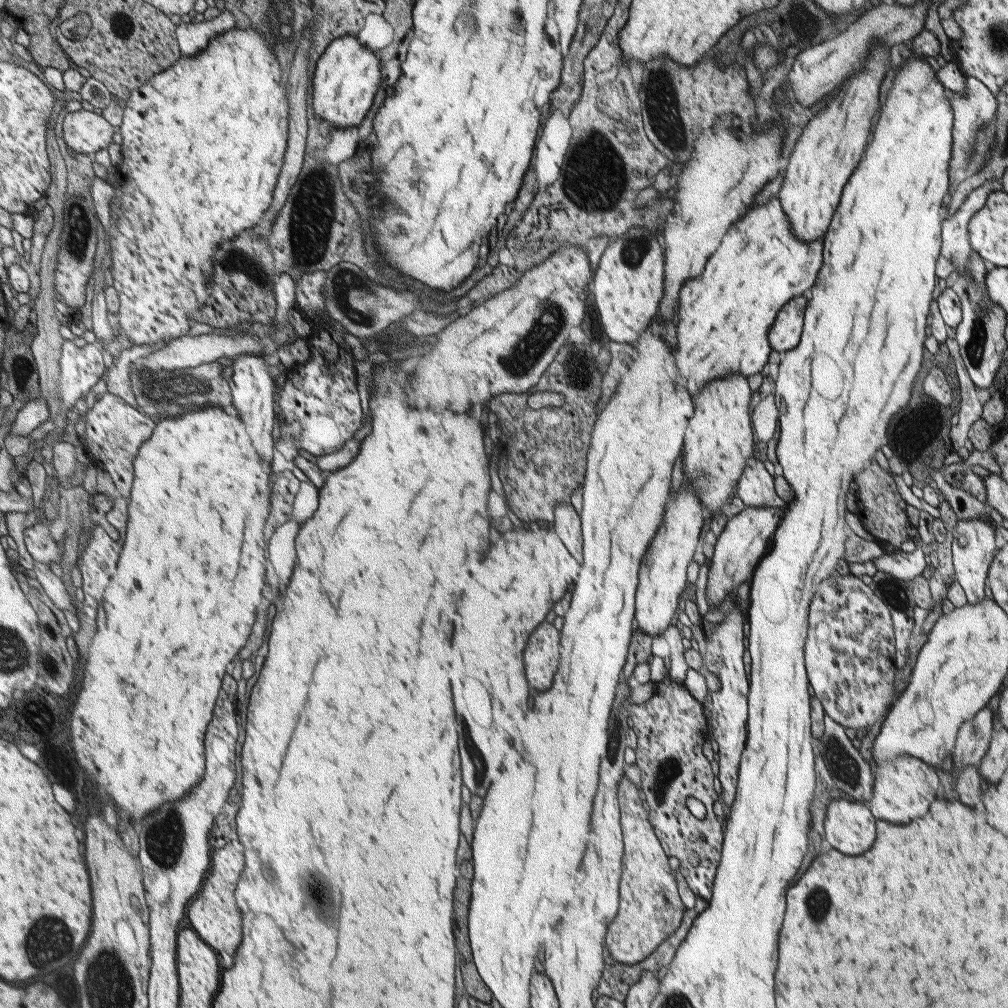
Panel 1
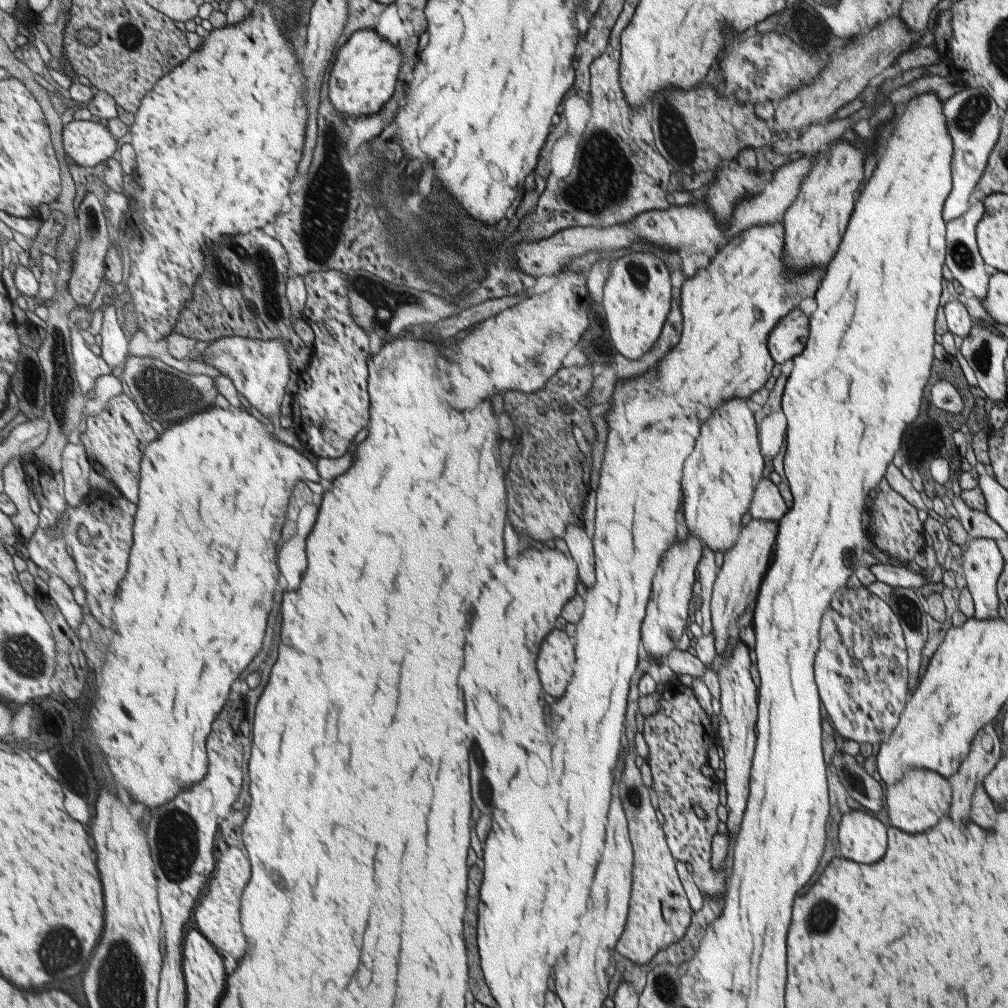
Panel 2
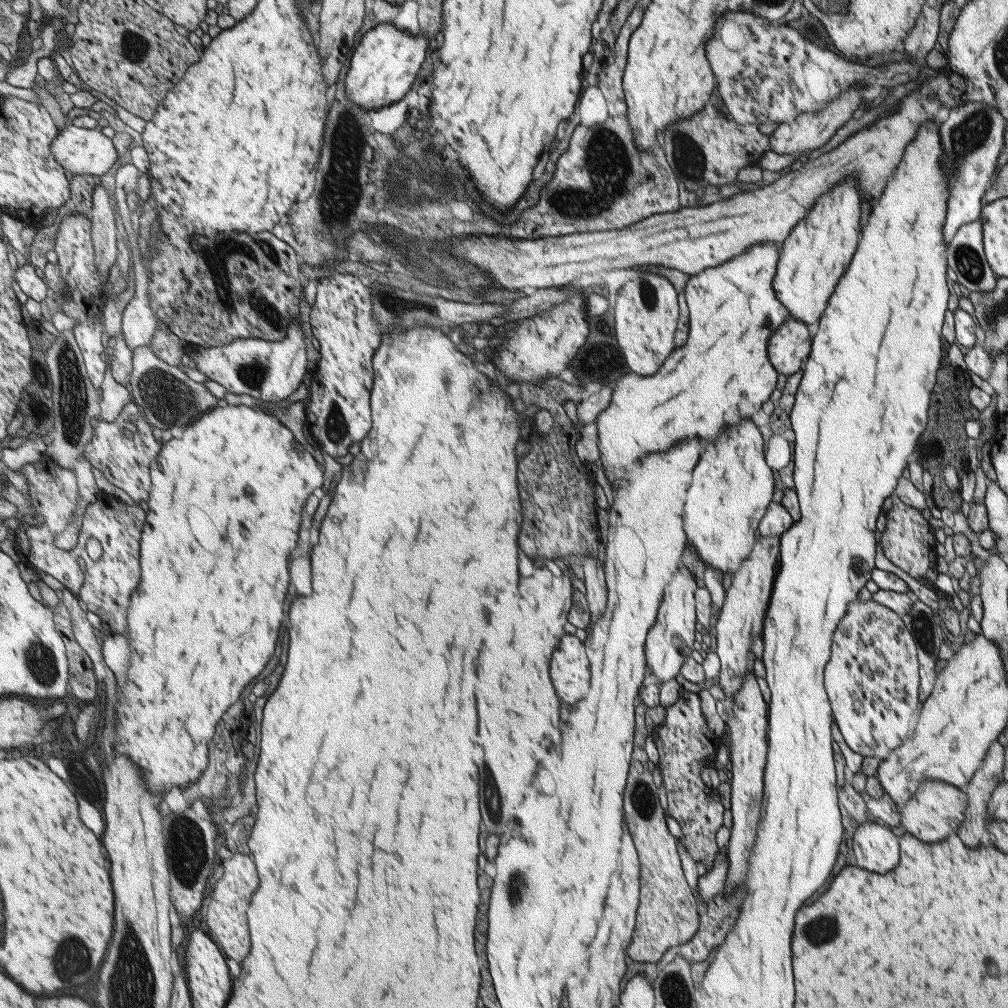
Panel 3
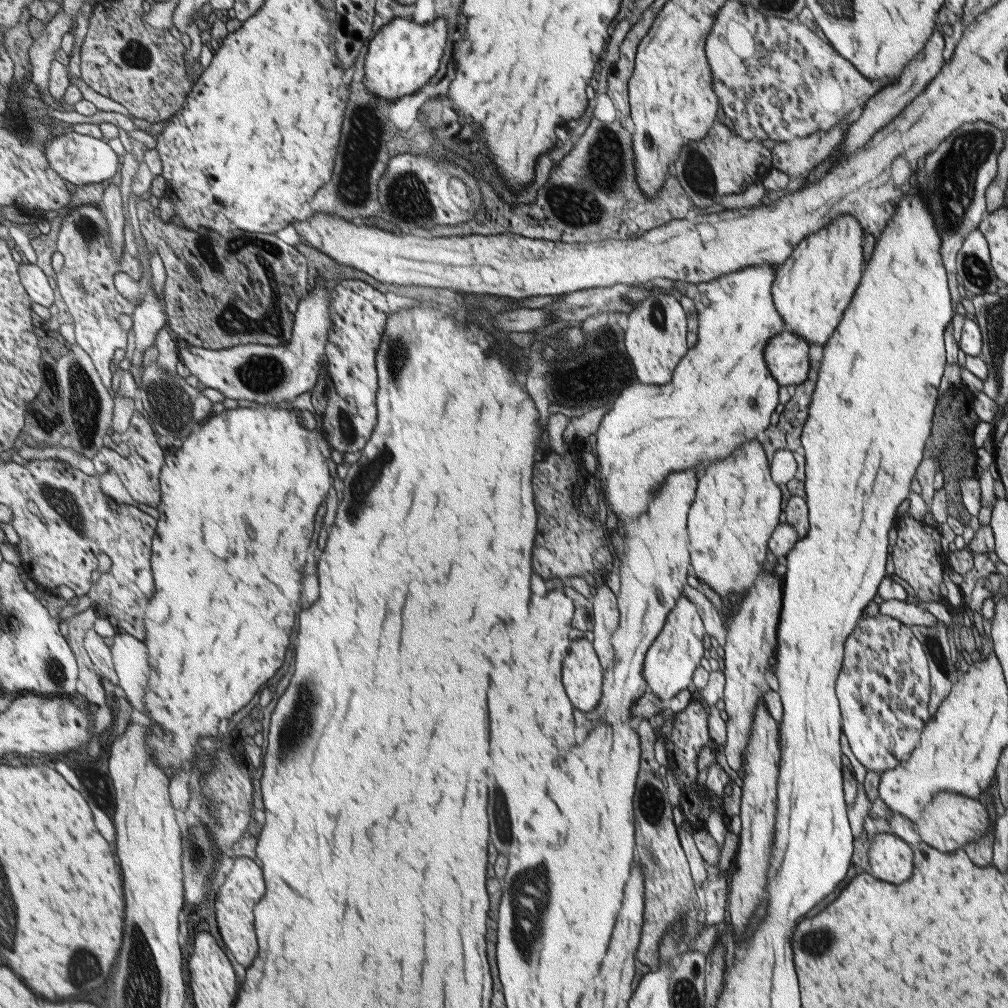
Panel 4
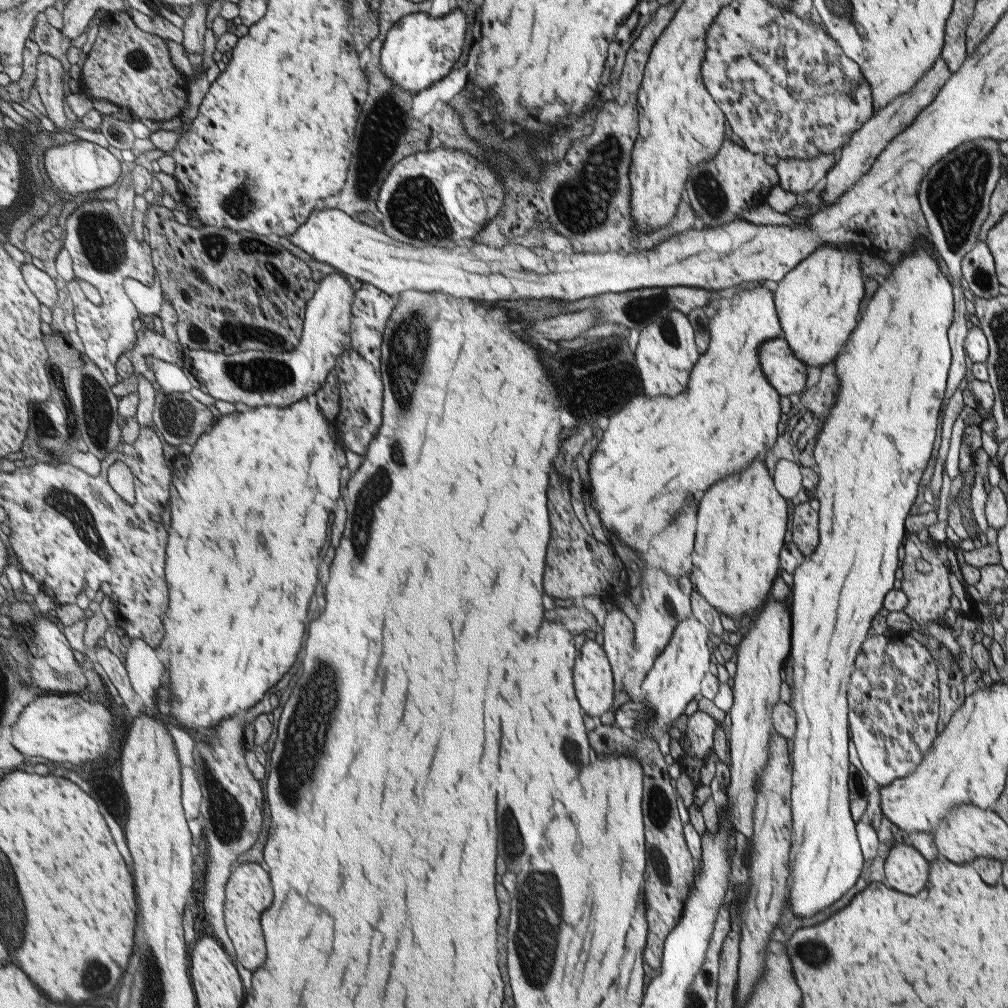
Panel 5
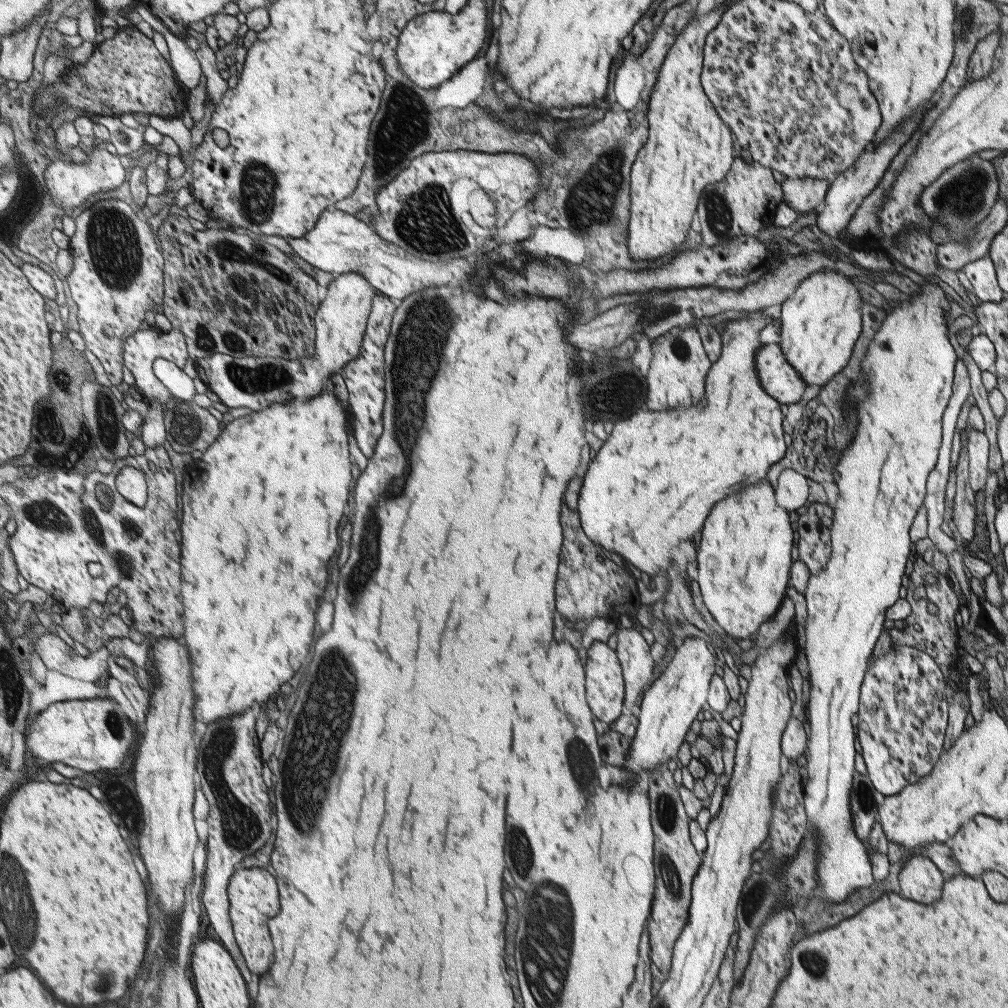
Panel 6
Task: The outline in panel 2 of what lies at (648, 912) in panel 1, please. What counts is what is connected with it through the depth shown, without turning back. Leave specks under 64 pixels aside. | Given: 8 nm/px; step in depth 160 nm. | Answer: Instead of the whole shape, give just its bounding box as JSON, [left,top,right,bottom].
[615,756,693,964]

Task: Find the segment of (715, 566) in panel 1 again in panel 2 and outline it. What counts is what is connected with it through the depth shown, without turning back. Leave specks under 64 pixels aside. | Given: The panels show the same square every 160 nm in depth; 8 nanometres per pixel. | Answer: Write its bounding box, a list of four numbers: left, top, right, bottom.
[710,519,777,654]

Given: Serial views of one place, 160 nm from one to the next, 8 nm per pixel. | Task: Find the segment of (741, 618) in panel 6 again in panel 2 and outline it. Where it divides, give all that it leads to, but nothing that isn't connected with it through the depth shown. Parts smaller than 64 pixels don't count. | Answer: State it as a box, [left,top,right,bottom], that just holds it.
[681,397,763,552]

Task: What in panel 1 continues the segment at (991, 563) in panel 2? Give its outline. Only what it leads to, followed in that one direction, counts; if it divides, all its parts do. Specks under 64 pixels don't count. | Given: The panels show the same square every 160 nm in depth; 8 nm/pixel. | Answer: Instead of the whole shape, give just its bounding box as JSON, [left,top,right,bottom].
[951,519,995,604]

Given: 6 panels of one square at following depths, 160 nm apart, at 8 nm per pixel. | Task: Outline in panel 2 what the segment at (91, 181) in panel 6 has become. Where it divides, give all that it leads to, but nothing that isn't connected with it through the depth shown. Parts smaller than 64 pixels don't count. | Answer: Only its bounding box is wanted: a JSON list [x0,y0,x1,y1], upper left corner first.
[64,120,121,167]

